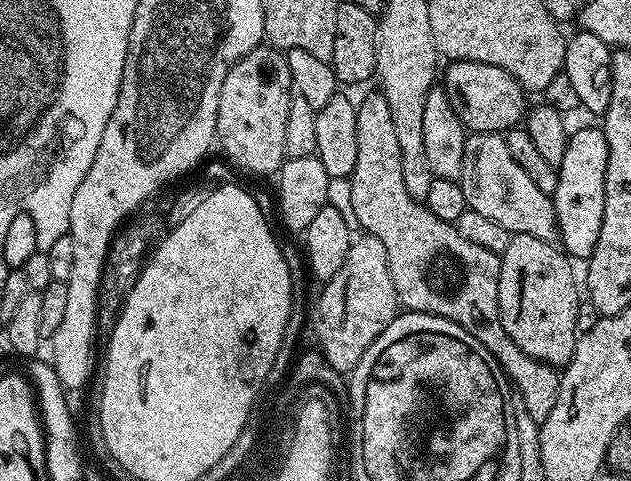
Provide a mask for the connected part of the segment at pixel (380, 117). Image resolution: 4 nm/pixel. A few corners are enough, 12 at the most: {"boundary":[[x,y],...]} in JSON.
{"boundary":[[382,92],[358,99],[349,214],[400,303],[491,353],[542,424],[560,371],[499,315],[500,255],[405,188]]}

